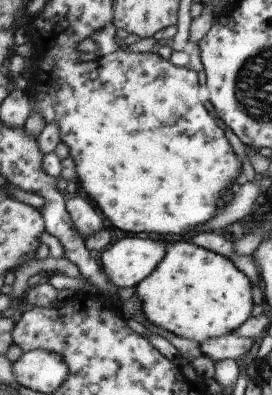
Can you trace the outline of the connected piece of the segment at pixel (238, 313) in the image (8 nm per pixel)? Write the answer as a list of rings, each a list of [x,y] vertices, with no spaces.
[[[188,241],[169,242],[163,248],[165,254],[157,268],[134,286],[146,322],[202,343],[231,333],[251,316],[251,284],[231,260]]]

